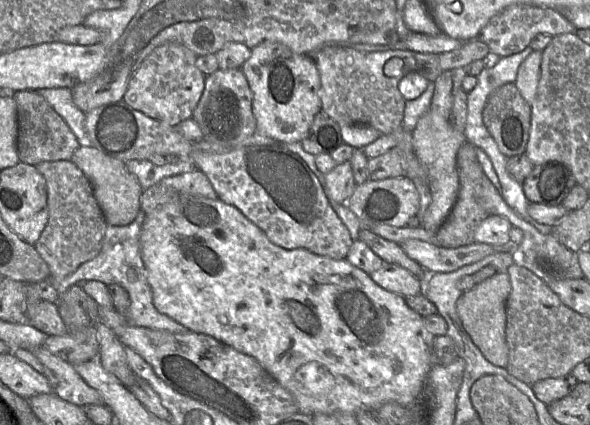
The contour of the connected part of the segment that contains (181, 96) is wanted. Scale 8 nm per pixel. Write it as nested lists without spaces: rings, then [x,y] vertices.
[[[167,43],[155,48],[131,76],[122,101],[148,117],[173,127],[192,119],[206,79],[206,75],[196,66],[197,57],[178,43]]]

